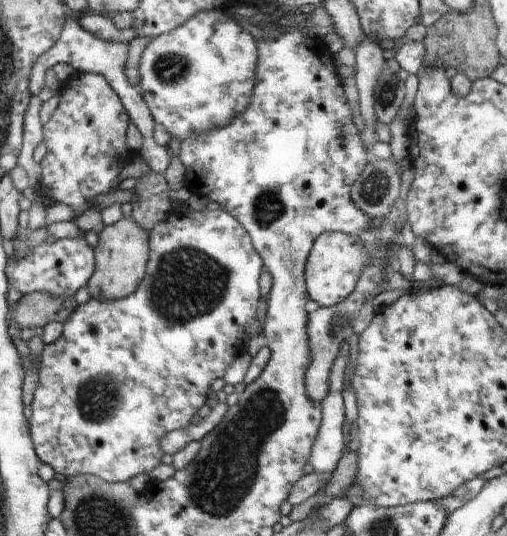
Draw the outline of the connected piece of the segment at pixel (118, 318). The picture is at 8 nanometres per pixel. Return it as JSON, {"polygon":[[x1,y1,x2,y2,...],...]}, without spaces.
{"polygon":[[182,203,172,208,165,218,150,229,148,242,150,250,146,272,138,288,130,296,121,299,107,301,93,296,84,304,78,304,77,309,63,323,63,335,52,344,45,345,42,351,38,365,39,381,31,404,33,413,28,420,30,436,40,461,50,465,54,473,61,473,67,478,96,475,108,482,129,482,135,475,149,474,154,467,162,463,163,437,173,430,180,430,191,424,191,417,205,405,207,395,213,392,212,383,222,379,227,367,247,349,246,334,248,326,256,319,260,298,258,281,265,267,249,234,241,224,230,213,221,209,211,210,207,207,203,211,196,211]]}

